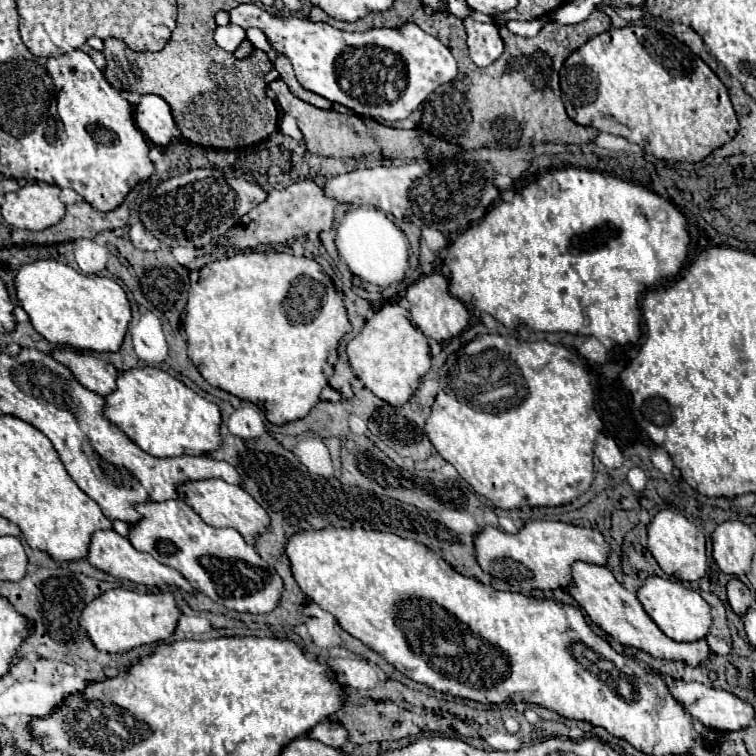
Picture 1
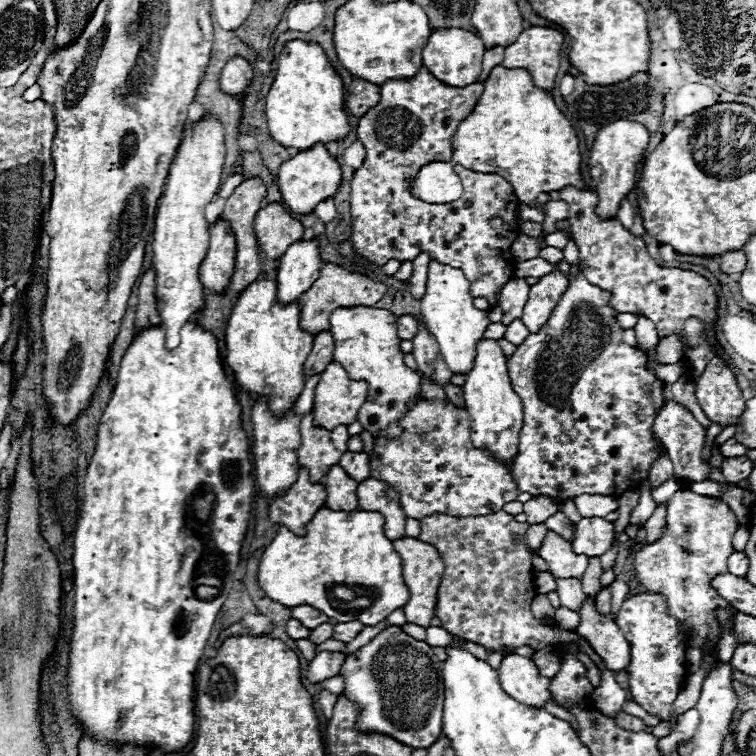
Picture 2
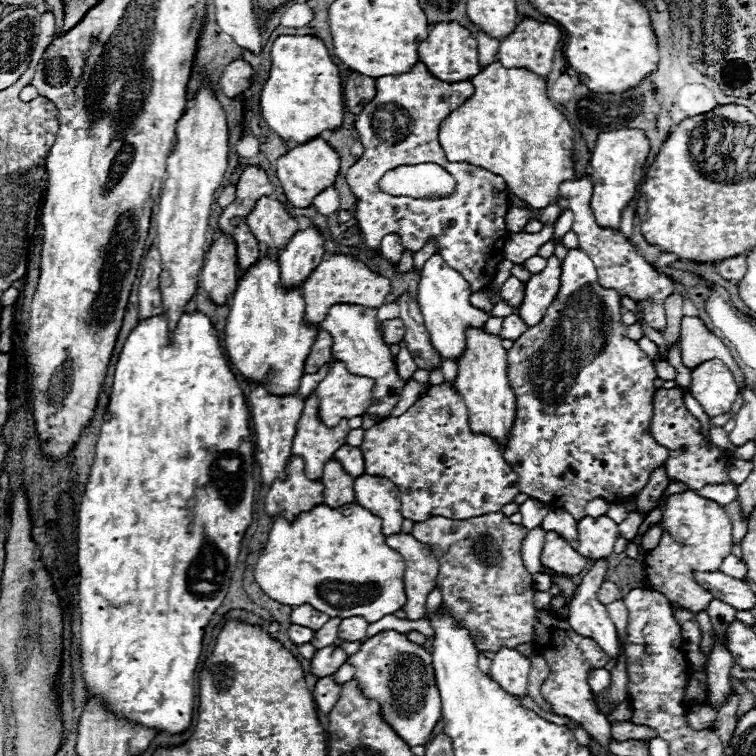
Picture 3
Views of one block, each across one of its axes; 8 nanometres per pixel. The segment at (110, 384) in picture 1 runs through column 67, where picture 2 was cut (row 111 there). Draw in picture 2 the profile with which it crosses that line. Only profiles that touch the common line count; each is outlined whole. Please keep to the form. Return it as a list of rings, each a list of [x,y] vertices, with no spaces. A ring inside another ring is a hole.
[[[354,78],[346,88],[346,108],[358,118],[364,116],[372,106],[376,106],[378,100],[380,100],[380,86],[368,80]]]

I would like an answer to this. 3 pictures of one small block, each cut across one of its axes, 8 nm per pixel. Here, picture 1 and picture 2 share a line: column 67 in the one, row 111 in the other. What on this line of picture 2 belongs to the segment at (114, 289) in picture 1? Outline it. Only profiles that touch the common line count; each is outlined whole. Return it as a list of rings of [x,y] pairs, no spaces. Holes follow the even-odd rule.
[[[288,40],[278,56],[278,66],[274,74],[272,88],[266,96],[266,120],[268,130],[276,142],[282,146],[294,146],[298,150],[306,150],[316,142],[326,144],[328,140],[340,140],[346,138],[350,132],[346,104],[344,104],[344,84],[338,72],[332,68],[326,52],[320,48],[320,44],[304,42],[304,40]]]

